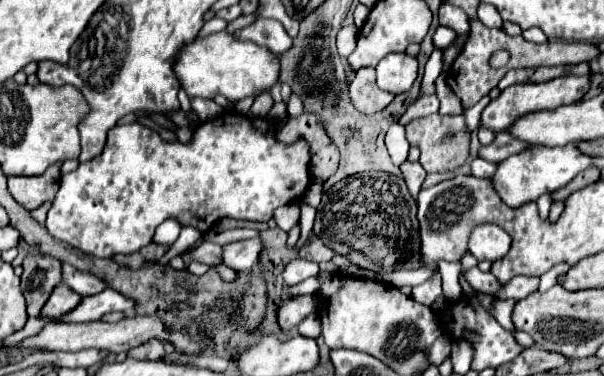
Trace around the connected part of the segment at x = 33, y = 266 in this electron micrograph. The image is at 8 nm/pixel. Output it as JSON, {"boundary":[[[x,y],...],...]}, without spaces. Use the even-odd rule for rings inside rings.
{"boundary":[[[27,255],[23,259],[21,291],[27,301],[27,315],[37,317],[51,291],[61,283],[61,261],[49,255]]]}

